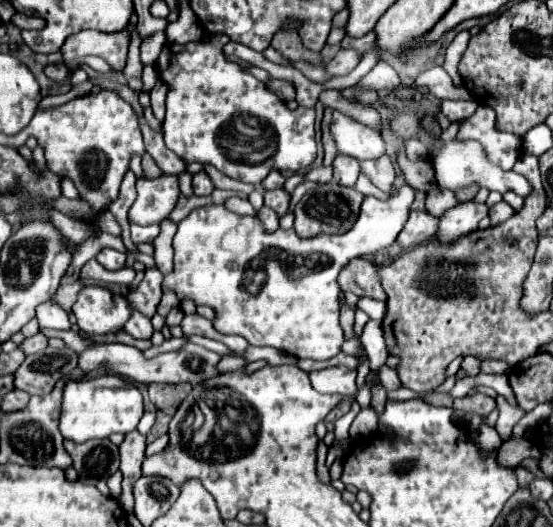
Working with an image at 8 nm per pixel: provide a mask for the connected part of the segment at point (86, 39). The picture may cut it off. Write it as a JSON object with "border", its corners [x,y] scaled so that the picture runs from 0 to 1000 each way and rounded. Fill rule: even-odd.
{"border":[[[145,59],[119,74],[119,82],[112,85],[112,104],[119,120],[148,112],[156,104],[177,104],[192,112],[206,135],[221,135],[231,104],[231,66],[228,59],[206,66],[188,66],[177,59]]]}

